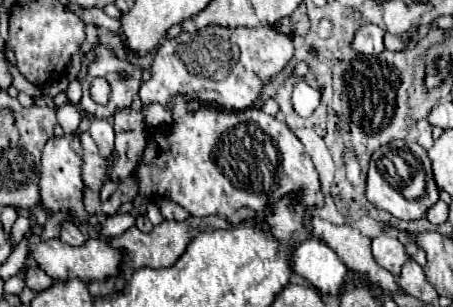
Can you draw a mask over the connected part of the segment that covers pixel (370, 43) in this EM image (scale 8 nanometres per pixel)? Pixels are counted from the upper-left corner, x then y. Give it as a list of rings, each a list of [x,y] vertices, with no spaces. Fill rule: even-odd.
[[[361,25],[357,31],[355,31],[355,37],[353,37],[353,51],[357,53],[363,53],[363,55],[379,55],[385,47],[383,47],[383,29],[379,29],[377,25]]]

